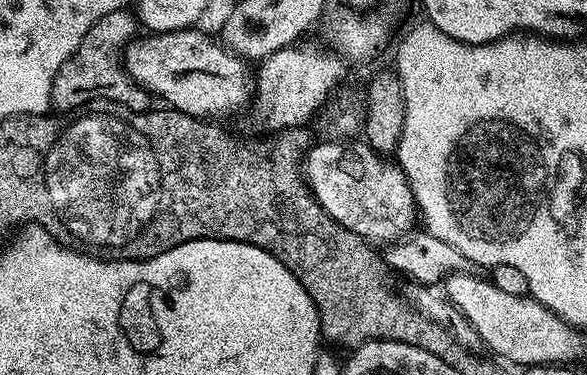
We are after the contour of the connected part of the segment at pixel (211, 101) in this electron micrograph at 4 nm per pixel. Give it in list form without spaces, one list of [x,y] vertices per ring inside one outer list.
[[[202,28],[177,30],[167,34],[150,34],[135,37],[134,41],[124,51],[124,69],[130,79],[149,90],[155,99],[163,98],[167,107],[180,111],[181,114],[191,114],[193,118],[203,120],[222,120],[246,105],[251,105],[252,95],[256,90],[256,78],[248,67],[247,59],[234,54],[221,41],[209,38]]]

